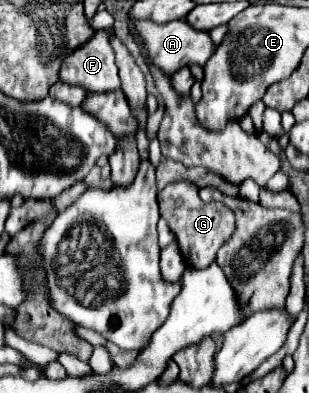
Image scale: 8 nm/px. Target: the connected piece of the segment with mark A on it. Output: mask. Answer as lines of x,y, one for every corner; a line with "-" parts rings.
140,20
136,22
136,32
142,40
142,48
150,60
152,66
156,66
164,76
172,76
176,70
190,66
190,64
204,64
204,60
208,60
214,52
214,44
208,36
208,32
200,32
194,30
186,24
186,20
174,20
168,24
154,24
150,20

